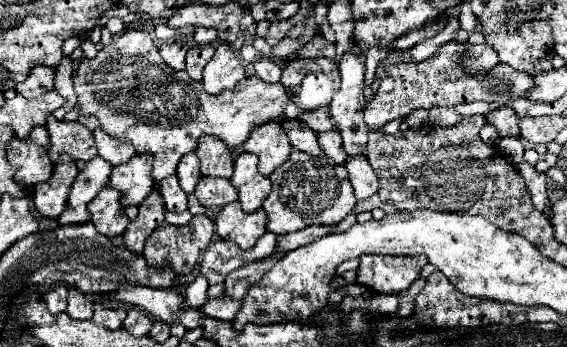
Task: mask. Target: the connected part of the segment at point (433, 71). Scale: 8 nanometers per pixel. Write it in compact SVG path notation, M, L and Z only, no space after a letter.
M454 40L440 46L434 56L422 62L414 62L406 52L392 54L384 64L376 68L376 78L380 80L380 88L374 100L364 110L368 128L370 130L382 128L390 120L406 118L410 112L418 108L440 108L440 106L454 108L458 104L476 102L476 100L504 106L516 98L526 98L528 92L536 86L530 74L518 72L508 64L496 64L492 68L492 80L486 80L484 74L474 76L472 72L464 70L462 54L464 54L464 44L458 44Z

